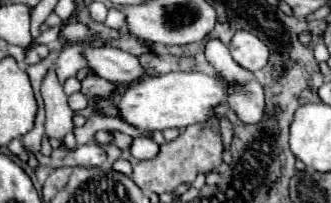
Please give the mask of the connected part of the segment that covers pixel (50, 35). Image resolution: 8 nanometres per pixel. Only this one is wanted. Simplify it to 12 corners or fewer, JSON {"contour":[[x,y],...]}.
{"contour":[[59,26],[41,32],[33,46],[51,44],[59,38]]}

